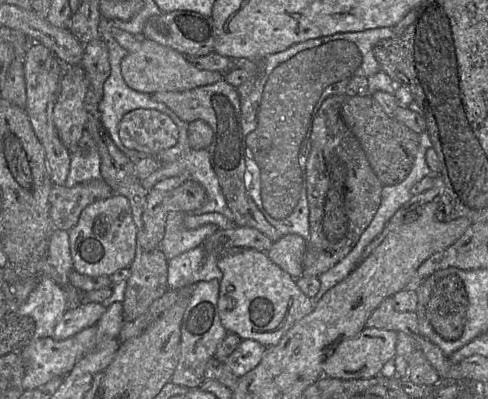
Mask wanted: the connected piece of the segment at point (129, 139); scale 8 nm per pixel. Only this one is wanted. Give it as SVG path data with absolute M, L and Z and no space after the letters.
M136 109L122 118L119 137L125 148L155 157L177 143L179 132L166 114L152 109Z

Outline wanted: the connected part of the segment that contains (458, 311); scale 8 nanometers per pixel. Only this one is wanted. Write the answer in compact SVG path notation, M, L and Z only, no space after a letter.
M455 274L440 279L427 305L427 318L446 340L458 339L464 330L468 297L462 280Z

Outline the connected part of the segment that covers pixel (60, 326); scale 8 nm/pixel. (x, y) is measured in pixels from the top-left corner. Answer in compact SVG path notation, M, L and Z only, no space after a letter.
M84 301L77 307L70 307L56 324L51 338L65 340L96 325L106 309L102 303L89 301Z

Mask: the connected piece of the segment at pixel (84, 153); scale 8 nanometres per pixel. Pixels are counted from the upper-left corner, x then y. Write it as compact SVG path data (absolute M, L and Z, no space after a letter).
M85 129L76 150L70 150L71 162L65 186L75 185L103 179L101 175L101 158L97 150L95 141Z

